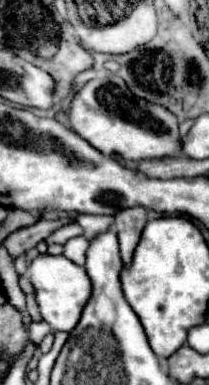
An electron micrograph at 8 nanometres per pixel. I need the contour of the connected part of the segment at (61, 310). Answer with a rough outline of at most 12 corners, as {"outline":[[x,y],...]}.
{"outline":[[64,255],[28,265],[42,319],[70,333],[90,277]]}

